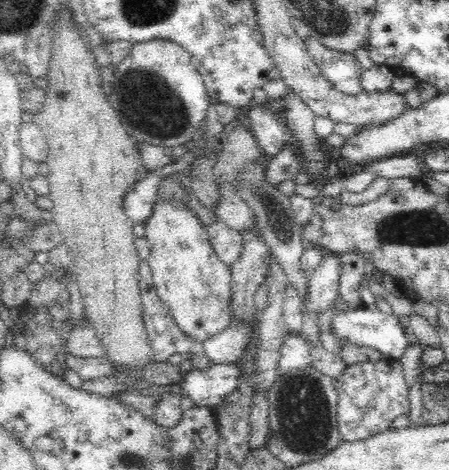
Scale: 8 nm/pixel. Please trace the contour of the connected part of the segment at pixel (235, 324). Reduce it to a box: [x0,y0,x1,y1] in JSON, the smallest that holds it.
[203,319,259,364]

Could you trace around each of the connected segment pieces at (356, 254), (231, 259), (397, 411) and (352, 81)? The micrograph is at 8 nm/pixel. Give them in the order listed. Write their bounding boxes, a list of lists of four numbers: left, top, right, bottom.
[[338,251,365,308],[206,220,244,267],[337,358,409,443],[305,37,364,95]]

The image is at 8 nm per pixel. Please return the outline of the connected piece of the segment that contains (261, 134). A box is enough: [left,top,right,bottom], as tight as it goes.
[247,104,291,154]

